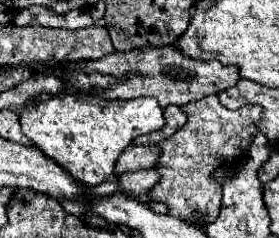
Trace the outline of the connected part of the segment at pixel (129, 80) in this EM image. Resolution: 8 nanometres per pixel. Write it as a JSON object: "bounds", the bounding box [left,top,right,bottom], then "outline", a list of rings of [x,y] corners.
{"bounds":[68,46,242,108],"outline":[[[164,46],[164,48],[142,48],[132,52],[112,52],[100,60],[94,62],[74,62],[68,64],[72,70],[84,70],[84,72],[100,72],[110,74],[118,80],[118,84],[112,84],[108,90],[98,90],[96,94],[104,98],[138,98],[138,96],[152,96],[158,100],[160,108],[166,108],[170,104],[184,106],[194,100],[202,100],[210,94],[218,94],[226,88],[232,88],[242,78],[238,68],[224,66],[220,62],[202,62],[192,60],[184,56],[176,46]]]}

